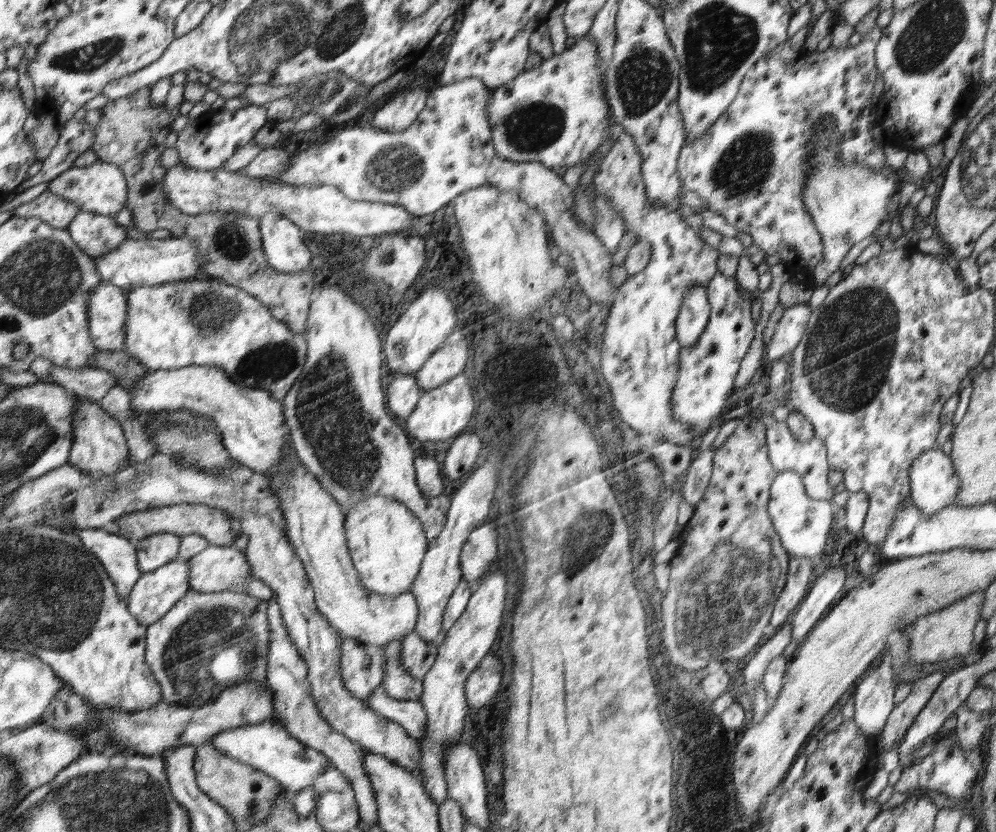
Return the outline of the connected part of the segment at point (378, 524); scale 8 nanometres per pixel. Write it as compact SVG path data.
M376 494L359 502L347 513L347 548L354 559L360 581L371 592L398 597L411 592L422 566L422 558L430 548L420 519L402 501Z

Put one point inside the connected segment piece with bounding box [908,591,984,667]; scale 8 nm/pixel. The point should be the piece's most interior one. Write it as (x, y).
(937, 636)

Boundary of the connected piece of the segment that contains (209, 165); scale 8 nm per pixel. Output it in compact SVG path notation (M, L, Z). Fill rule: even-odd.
M248 104L236 112L215 108L212 113L192 121L180 132L176 150L180 151L181 163L204 171L223 169L236 151L253 141L254 135L268 124L267 120L267 105Z

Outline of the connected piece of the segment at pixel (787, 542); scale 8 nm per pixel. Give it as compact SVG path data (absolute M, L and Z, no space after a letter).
M778 472L769 490L767 513L778 533L782 548L786 548L793 558L816 558L822 553L834 522L834 512L830 502L822 500L822 504L816 504L816 499L808 495L799 472Z

